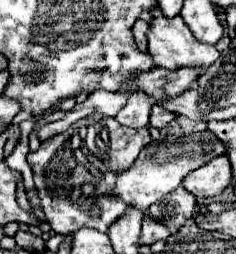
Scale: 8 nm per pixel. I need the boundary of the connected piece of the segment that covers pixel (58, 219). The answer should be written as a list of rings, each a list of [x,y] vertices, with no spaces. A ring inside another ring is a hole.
[[[77,120],[75,124],[69,126],[69,130],[43,140],[39,150],[27,154],[27,162],[33,168],[33,180],[37,194],[41,198],[45,220],[57,234],[73,234],[83,226],[107,232],[109,226],[127,212],[127,204],[103,198],[103,194],[111,190],[115,170],[127,170],[127,166],[131,166],[131,162],[135,162],[135,158],[139,156],[139,150],[151,142],[151,134],[147,126],[143,128],[119,126],[119,130],[111,132],[111,146],[107,160],[105,154],[101,154],[101,150],[95,144],[91,124],[87,124],[85,142],[79,144],[79,120]]]

